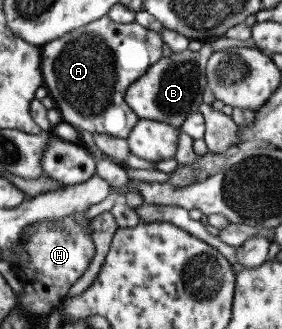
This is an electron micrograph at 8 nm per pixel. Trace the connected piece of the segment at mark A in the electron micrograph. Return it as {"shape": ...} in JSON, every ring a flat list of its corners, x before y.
{"shape":[[103,16,41,46,43,87,59,111,61,121,70,124,78,132,88,131,91,134,126,139,138,117,126,105,125,92,136,79,144,75,150,65,162,58,162,44,161,35,157,32,144,29,135,22,113,23,107,16]]}

